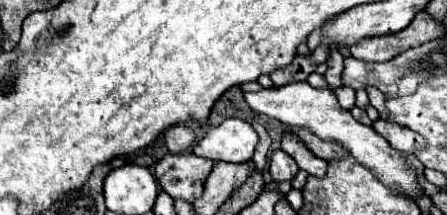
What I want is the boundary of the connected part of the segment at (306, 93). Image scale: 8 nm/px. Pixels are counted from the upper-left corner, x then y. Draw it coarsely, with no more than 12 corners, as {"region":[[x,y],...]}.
{"region":[[308,83],[244,93],[252,111],[342,143],[392,189],[422,191],[404,153]]}

